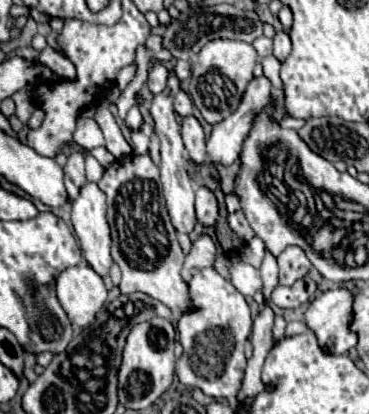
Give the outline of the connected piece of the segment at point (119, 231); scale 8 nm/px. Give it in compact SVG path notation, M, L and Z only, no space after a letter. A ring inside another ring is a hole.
M128 155L122 159L116 159L98 181L98 187L106 193L108 203L108 223L112 229L112 259L122 269L122 281L120 291L122 293L134 293L142 291L158 301L162 301L166 307L172 309L176 315L184 315L192 311L192 299L188 295L188 285L182 279L182 265L184 265L184 251L178 243L176 229L172 227L172 221L168 219L168 211L164 207L164 197L160 189L160 169L152 163L148 155Z

